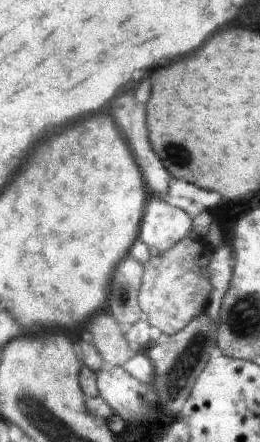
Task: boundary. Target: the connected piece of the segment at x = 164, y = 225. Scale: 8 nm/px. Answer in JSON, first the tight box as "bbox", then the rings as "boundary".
{"bbox":[138,196,191,252],"boundary":[[[147,196],[145,206],[138,239],[143,240],[149,250],[165,252],[191,232],[191,218],[183,210],[159,200],[159,196],[151,196],[151,200]]]}

